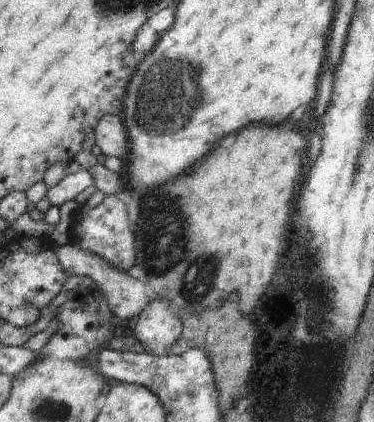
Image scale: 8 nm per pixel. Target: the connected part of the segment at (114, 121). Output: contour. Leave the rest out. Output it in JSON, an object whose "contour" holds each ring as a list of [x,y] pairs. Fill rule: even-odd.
{"contour":[[[105,115],[94,128],[95,142],[107,157],[123,162],[128,158],[128,136],[122,119],[117,115]]]}

